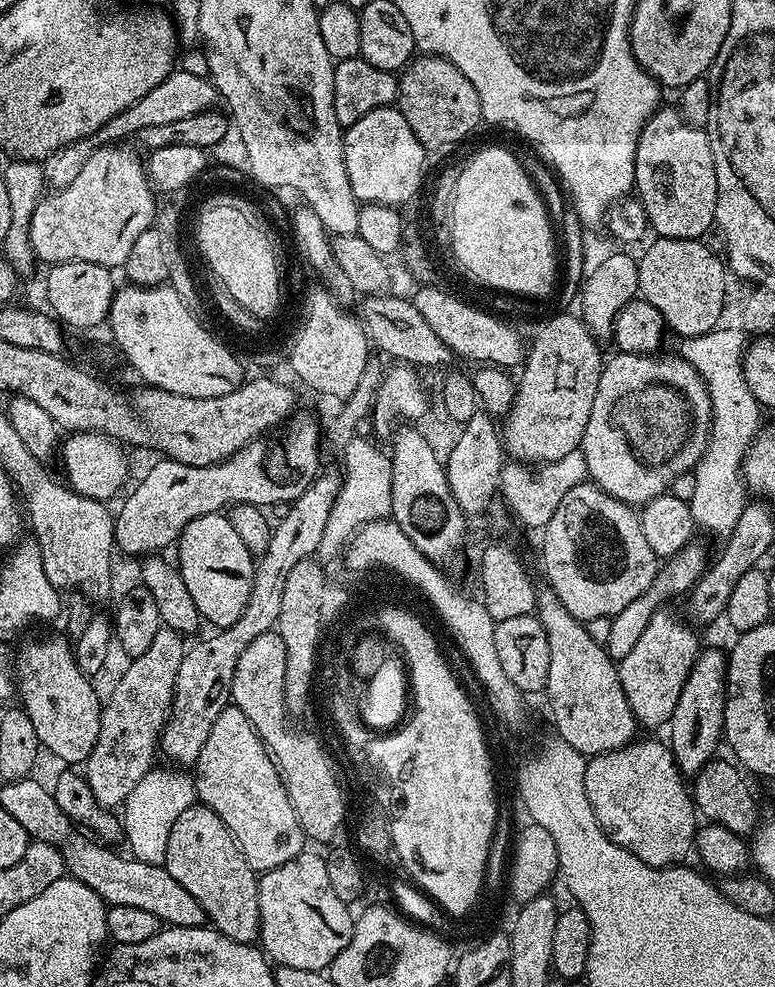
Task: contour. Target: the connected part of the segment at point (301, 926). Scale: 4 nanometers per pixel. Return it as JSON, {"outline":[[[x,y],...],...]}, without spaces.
{"outline":[[[311,850],[300,852],[290,862],[278,866],[274,870],[263,873],[259,877],[258,910],[260,911],[259,947],[273,965],[295,966],[302,970],[331,969],[334,958],[346,950],[346,942],[352,937],[354,912],[349,905],[338,898],[338,893],[330,882],[330,874],[326,874],[324,856],[315,856]]]}

